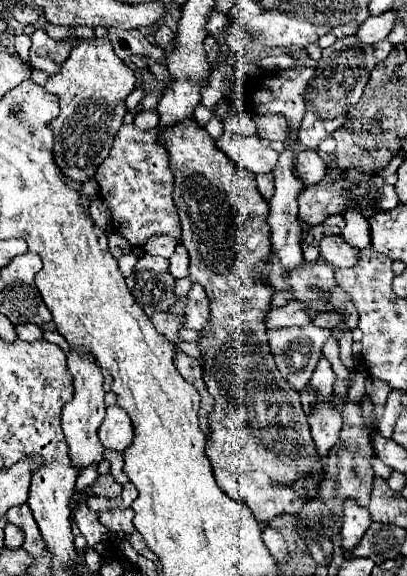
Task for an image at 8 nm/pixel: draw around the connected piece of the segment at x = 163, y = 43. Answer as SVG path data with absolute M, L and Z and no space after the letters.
M159 27L157 31L155 31L155 41L157 41L157 45L159 47L163 47L163 49L167 49L171 43L173 43L173 31L171 29L167 29L167 27Z

